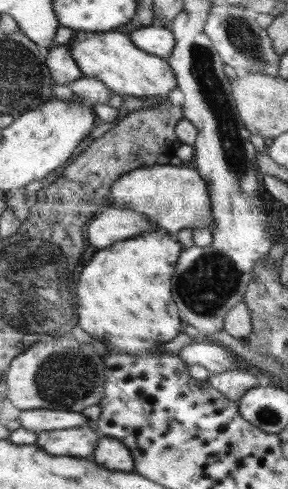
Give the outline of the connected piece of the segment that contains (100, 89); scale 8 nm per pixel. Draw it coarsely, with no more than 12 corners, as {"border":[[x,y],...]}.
{"border":[[96,78],[68,84],[76,98],[119,110],[125,96]]}

